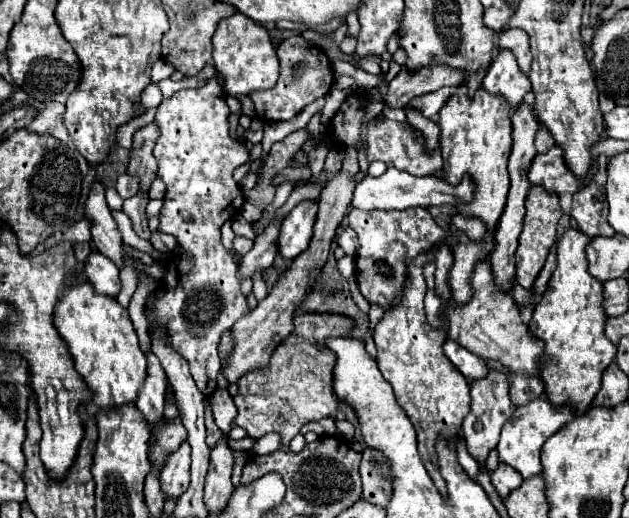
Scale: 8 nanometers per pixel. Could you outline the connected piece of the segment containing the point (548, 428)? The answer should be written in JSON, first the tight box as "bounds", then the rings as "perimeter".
{"bounds":[498,395,576,479],"perimeter":[[[544,395],[526,403],[526,405],[516,407],[512,417],[502,427],[502,435],[500,435],[500,443],[498,443],[500,461],[514,467],[524,479],[542,473],[540,460],[542,445],[546,443],[548,437],[552,437],[558,429],[562,429],[574,417],[576,417],[576,411],[574,411],[572,403],[566,403],[562,407],[554,407],[554,405],[550,405],[550,401]]]}

